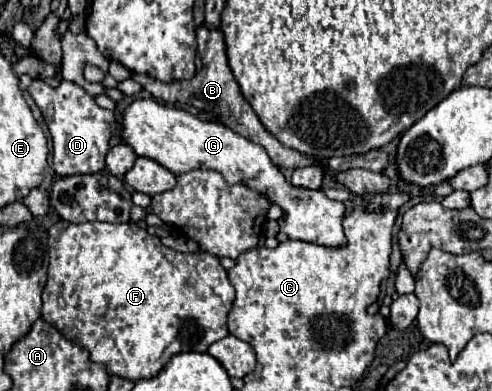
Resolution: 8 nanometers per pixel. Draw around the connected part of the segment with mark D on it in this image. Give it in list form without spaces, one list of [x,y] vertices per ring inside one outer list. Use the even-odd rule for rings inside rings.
[[[33,79],[29,85],[29,95],[44,115],[51,141],[53,141],[53,169],[57,175],[75,173],[97,173],[105,169],[105,155],[109,151],[109,141],[113,135],[115,113],[99,107],[95,97],[91,97],[83,87],[73,81],[61,81],[53,88],[43,79]]]

